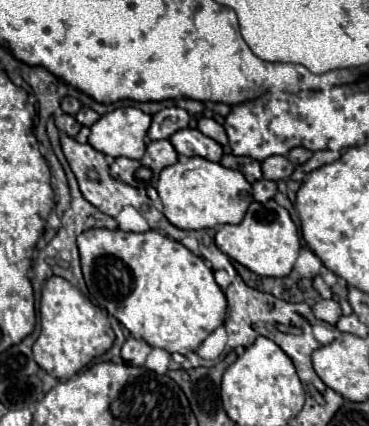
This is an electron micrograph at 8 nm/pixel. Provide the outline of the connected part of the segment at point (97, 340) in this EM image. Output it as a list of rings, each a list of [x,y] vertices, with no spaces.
[[[51,276],[45,282],[39,316],[41,316],[41,334],[33,344],[33,358],[39,364],[39,368],[43,368],[47,374],[59,380],[71,378],[73,374],[91,364],[95,358],[103,356],[113,346],[115,334],[101,308],[91,304],[81,294],[81,290],[71,282],[67,282],[65,278]]]

